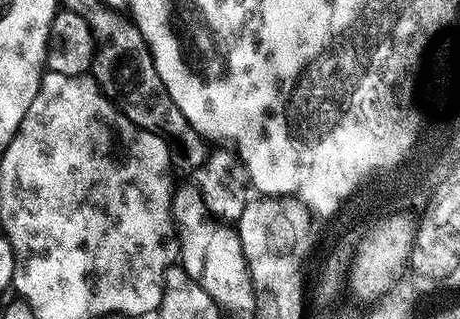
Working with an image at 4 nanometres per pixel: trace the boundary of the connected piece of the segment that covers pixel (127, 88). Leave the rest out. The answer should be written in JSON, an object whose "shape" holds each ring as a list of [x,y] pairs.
{"shape":[[[140,36],[133,38],[101,38],[96,39],[97,47],[93,53],[93,69],[91,76],[97,81],[99,89],[113,100],[139,128],[147,132],[155,132],[163,144],[167,144],[169,164],[174,171],[190,170],[196,172],[208,161],[211,155],[210,143],[187,124],[187,116],[179,112],[175,100],[163,88],[163,80],[159,80],[159,72],[155,72],[155,60]]]}

